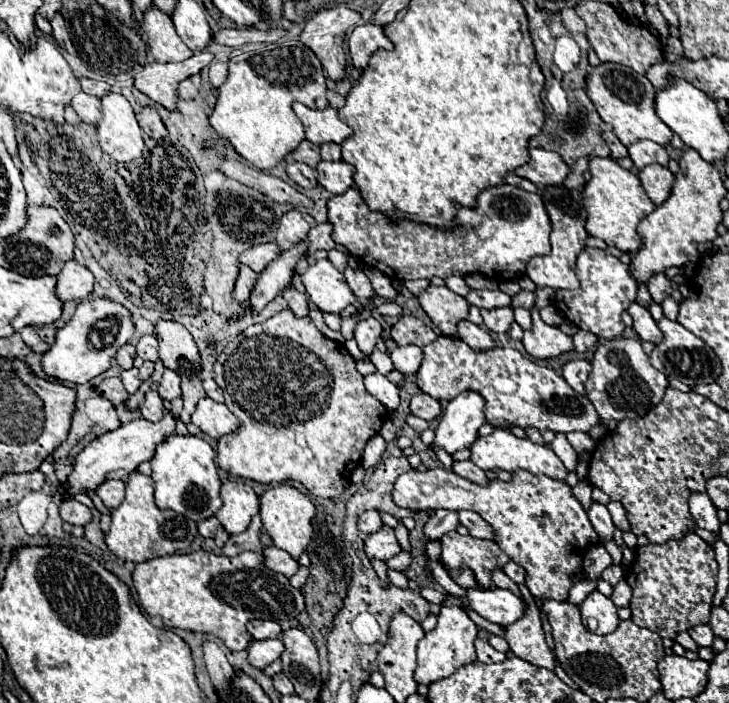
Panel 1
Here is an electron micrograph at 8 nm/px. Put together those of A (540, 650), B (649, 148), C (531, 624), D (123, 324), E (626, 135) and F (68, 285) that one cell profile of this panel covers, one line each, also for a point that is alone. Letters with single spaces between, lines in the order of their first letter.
A C
B
D
E
F

